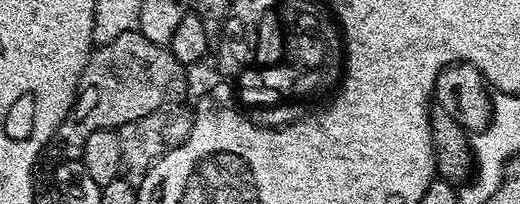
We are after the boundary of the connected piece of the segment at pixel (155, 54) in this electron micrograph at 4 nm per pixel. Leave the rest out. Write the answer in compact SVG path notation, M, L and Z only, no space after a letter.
M139 31L119 35L111 43L98 45L89 54L89 62L77 84L77 98L63 123L53 134L51 149L61 159L80 158L87 135L96 129L118 130L135 119L166 104L165 92L173 84L185 81L186 70L177 64L175 55L164 45L151 43Z

